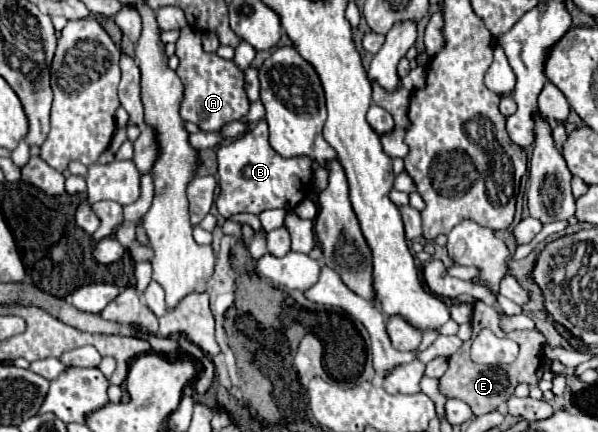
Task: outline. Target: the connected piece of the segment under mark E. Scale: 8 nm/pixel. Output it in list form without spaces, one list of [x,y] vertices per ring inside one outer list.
[[[510,331],[506,337],[512,337],[518,345],[520,345],[520,355],[514,363],[504,365],[502,367],[494,367],[494,365],[478,365],[470,359],[470,341],[466,341],[452,357],[450,357],[450,369],[444,373],[444,377],[440,379],[440,391],[452,399],[462,399],[470,405],[470,409],[474,411],[474,415],[484,415],[490,413],[492,409],[502,407],[514,393],[518,383],[528,383],[534,385],[536,383],[536,371],[540,367],[542,361],[542,343],[544,343],[544,335],[540,331]]]

